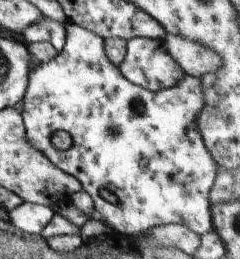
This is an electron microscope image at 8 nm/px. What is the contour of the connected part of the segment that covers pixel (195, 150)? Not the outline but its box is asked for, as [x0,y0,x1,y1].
[21,21,220,240]

